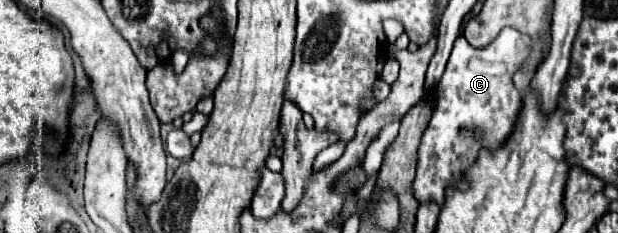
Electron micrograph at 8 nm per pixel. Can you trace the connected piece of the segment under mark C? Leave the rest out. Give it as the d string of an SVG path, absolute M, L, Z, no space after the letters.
M505 28L495 42L491 42L485 48L473 48L463 36L455 40L451 58L447 62L445 74L437 86L437 98L433 116L429 120L429 126L421 138L419 146L419 158L417 158L417 176L413 182L413 194L419 204L423 202L435 202L439 206L445 204L447 188L467 190L467 170L477 162L477 156L481 150L495 152L497 146L503 146L503 142L511 136L515 122L521 114L521 98L523 94L513 84L513 74L527 62L531 56L531 38L527 34L521 34L513 28Z

